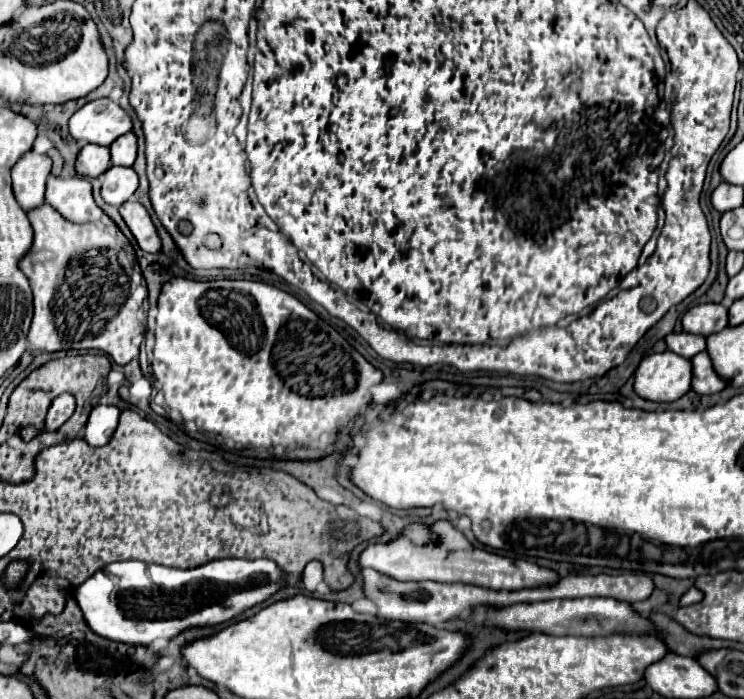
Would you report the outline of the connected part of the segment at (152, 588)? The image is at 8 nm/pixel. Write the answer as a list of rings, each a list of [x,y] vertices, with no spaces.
[[[264,558],[212,560],[204,566],[188,568],[188,570],[170,568],[162,564],[146,564],[140,560],[126,560],[122,562],[120,572],[116,572],[116,576],[102,576],[100,580],[94,576],[84,584],[80,584],[74,594],[88,626],[92,626],[96,634],[104,638],[112,638],[116,642],[144,646],[154,640],[170,640],[172,636],[176,636],[188,626],[214,626],[226,622],[238,616],[242,610],[264,602],[270,594],[278,592],[280,588],[282,588],[280,570],[276,570],[276,564],[272,560],[264,560]]]

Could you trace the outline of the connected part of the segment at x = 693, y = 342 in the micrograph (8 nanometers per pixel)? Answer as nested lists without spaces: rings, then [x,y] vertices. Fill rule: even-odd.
[[[672,332],[672,334],[668,334],[664,340],[666,340],[668,350],[672,350],[672,352],[684,356],[684,358],[692,358],[694,354],[706,350],[706,346],[704,346],[706,340],[700,338],[700,336],[696,336],[696,334],[686,334],[686,332],[674,334],[674,332]]]

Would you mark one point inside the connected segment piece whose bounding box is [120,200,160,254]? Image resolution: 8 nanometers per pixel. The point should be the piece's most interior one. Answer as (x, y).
(137, 219)

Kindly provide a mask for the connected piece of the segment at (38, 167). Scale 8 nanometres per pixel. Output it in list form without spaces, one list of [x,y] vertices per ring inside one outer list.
[[[28,152],[28,156],[20,158],[16,166],[12,168],[12,188],[18,204],[24,212],[30,212],[38,206],[42,206],[44,192],[46,192],[46,178],[50,174],[52,160],[44,154]]]

